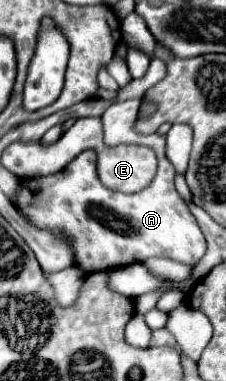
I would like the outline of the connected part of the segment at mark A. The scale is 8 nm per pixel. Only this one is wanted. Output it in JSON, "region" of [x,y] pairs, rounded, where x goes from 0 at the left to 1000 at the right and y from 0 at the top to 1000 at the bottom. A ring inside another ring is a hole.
{"region":[[[540,265],[469,286],[451,302],[460,375],[469,381],[646,381],[699,412],[699,454],[673,480],[619,507],[504,507],[469,496],[425,454],[425,402],[354,402],[283,449],[97,475],[71,543],[150,591],[186,601],[265,601],[319,622],[336,690],[381,717],[469,711],[504,696],[628,690],[655,675],[743,675],[814,696],[867,696],[912,664],[912,633],[850,559],[823,549],[814,522],[770,491],[779,444],[735,412],[735,360],[708,349],[619,354],[593,344],[593,302],[611,302],[619,265]]]}

